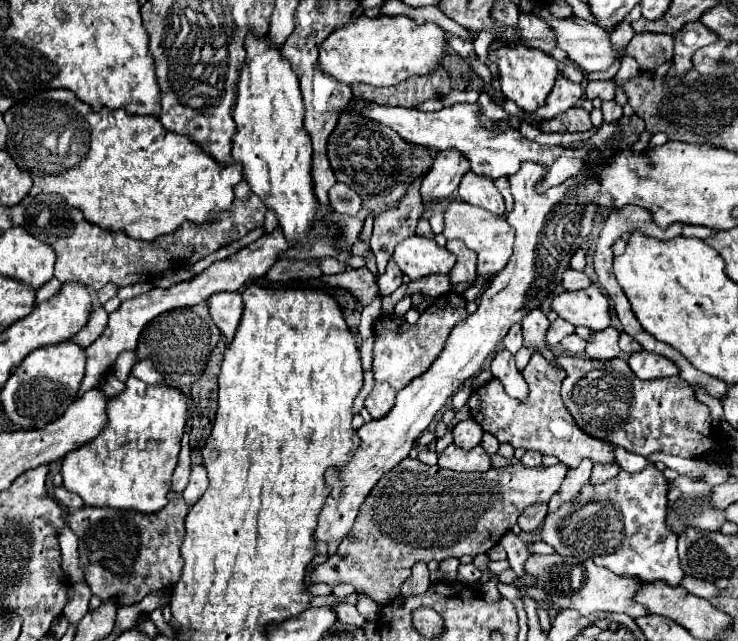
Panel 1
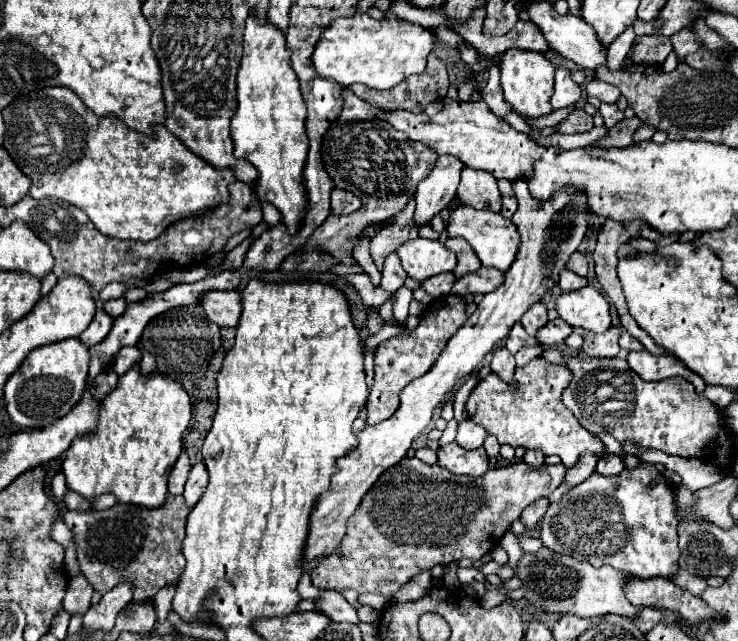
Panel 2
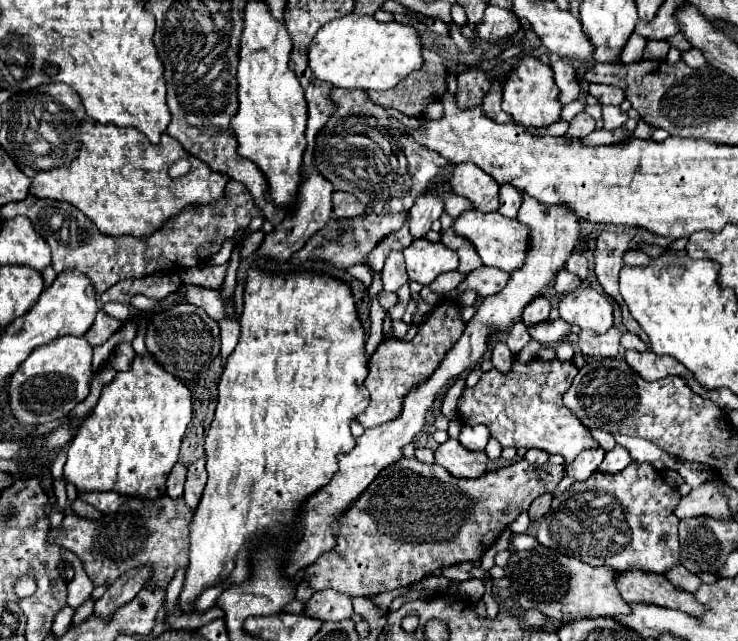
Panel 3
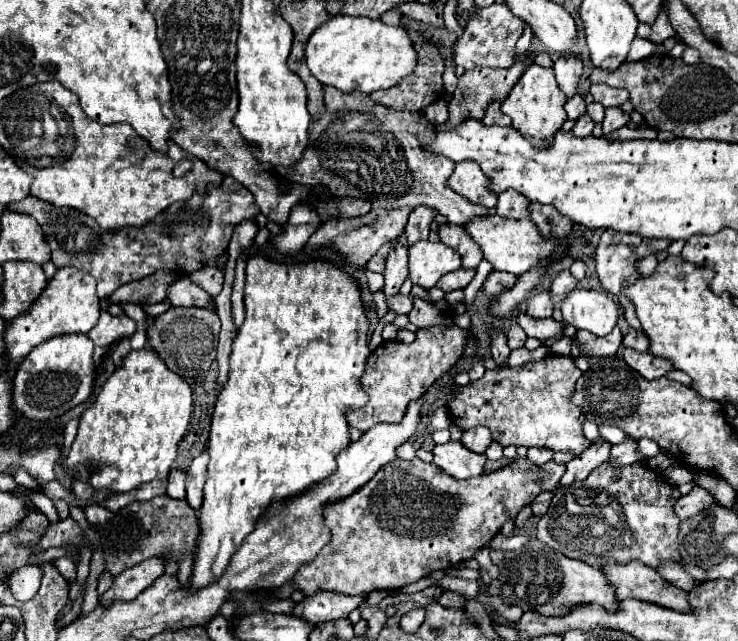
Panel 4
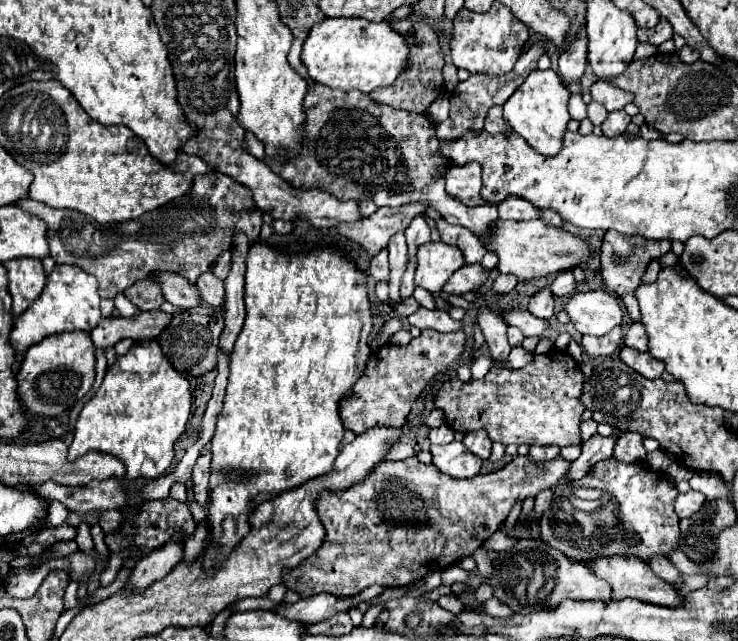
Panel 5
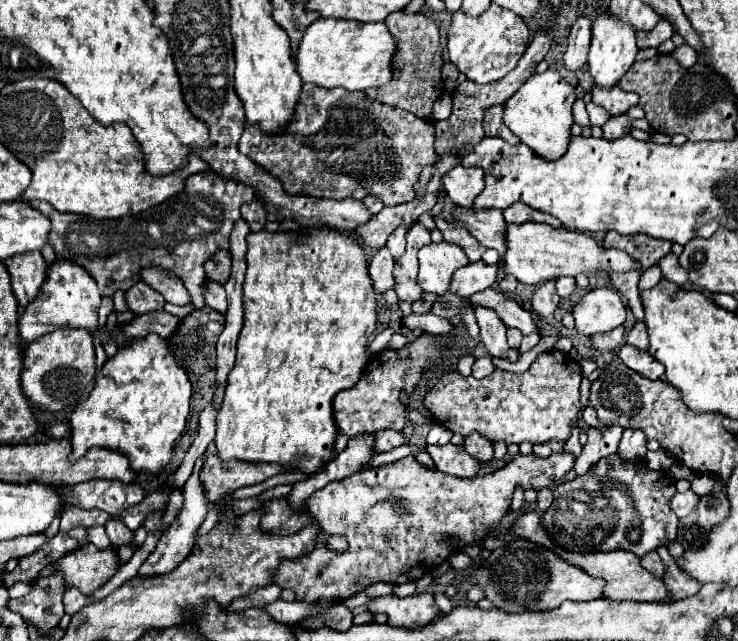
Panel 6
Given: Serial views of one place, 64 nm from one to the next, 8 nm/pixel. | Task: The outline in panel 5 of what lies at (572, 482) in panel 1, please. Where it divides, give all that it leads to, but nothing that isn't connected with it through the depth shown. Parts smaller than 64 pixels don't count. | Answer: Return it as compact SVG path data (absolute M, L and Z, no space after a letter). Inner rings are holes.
M594 434L588 442L584 442L582 454L570 464L570 470L568 470L568 474L566 474L566 480L568 480L568 482L576 482L576 480L580 480L582 476L586 476L596 462L606 460L606 458L612 456L614 444L616 444L614 438L604 438L604 436L600 436L600 434Z

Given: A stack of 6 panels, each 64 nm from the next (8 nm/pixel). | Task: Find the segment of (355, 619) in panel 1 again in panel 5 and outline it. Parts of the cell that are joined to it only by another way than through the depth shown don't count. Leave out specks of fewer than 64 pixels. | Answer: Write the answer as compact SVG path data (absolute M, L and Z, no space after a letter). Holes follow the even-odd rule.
M374 585L372 588L364 590L360 596L352 596L352 598L340 598L340 596L332 596L332 594L316 594L314 598L300 598L296 604L284 604L276 612L284 618L300 620L306 624L322 622L336 614L348 612L350 608L354 608L356 602L372 600L372 598L380 596L385 589L383 586Z

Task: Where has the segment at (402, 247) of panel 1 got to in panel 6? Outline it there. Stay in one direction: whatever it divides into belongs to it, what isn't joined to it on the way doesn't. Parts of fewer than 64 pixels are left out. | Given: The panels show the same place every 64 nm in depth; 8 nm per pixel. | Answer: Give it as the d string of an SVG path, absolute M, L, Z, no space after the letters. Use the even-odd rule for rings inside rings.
M428 244L418 252L420 272L418 272L418 286L424 292L434 292L442 296L448 290L452 274L468 264L466 254L456 244Z

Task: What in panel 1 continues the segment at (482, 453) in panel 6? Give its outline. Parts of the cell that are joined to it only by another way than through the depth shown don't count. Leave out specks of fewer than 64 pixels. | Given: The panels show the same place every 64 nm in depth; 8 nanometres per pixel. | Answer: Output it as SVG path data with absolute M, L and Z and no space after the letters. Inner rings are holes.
M468 418L464 422L458 422L452 430L452 436L454 436L454 444L468 450L468 448L474 448L480 444L480 438L482 438L482 428L476 420Z

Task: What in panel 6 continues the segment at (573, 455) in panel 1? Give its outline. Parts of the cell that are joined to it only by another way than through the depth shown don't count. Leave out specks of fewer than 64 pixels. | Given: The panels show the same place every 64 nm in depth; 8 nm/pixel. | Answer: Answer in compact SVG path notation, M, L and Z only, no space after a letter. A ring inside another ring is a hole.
M550 350L540 354L522 374L512 374L500 368L482 380L472 376L464 378L458 372L444 374L426 394L424 406L454 434L468 436L470 432L480 432L490 442L502 440L506 444L566 442L572 428L578 426L578 414L582 410L580 382L580 364L570 354Z

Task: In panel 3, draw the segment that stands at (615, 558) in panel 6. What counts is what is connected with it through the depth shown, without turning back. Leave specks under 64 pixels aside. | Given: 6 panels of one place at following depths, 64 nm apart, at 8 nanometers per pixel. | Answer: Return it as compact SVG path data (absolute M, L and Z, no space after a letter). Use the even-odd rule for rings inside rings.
M628 570L628 574L622 572L618 576L618 590L626 602L656 604L682 610L690 616L702 616L706 612L704 604L696 602L694 594L678 590L664 574L640 574L638 570Z

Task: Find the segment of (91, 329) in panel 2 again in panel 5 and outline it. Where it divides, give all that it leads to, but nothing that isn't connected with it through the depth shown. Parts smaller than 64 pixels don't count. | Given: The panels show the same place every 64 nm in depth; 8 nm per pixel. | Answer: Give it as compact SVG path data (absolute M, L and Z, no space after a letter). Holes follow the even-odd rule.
M150 310L142 312L134 318L122 318L122 316L108 316L102 318L100 324L90 332L90 338L96 348L108 348L114 346L122 338L132 338L132 340L150 340L164 330L168 324L170 314L164 314L160 310Z

